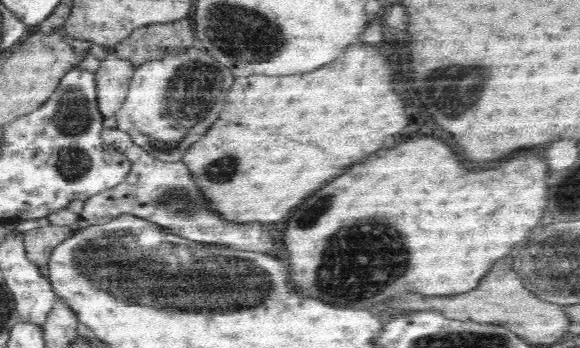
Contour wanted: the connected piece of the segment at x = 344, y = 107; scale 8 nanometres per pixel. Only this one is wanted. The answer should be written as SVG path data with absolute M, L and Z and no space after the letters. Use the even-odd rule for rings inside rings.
M364 44L350 46L346 50L346 56L344 58L346 60L342 64L332 62L332 64L326 64L324 68L318 68L314 72L300 74L300 76L246 76L246 78L236 78L236 82L228 90L226 106L220 112L220 118L216 120L216 124L212 124L212 128L198 142L194 142L190 146L181 160L188 167L190 175L194 177L200 193L205 196L205 200L207 200L207 204L209 204L212 212L217 212L224 220L230 220L230 222L262 222L262 224L284 222L286 220L284 216L289 216L292 208L296 208L298 204L302 204L308 196L312 196L326 182L330 182L332 178L340 176L340 172L344 172L346 166L356 164L356 162L364 160L366 154L380 150L384 146L384 140L388 136L394 136L404 126L408 126L410 118L404 112L404 106L402 106L400 98L396 98L392 94L392 90L390 90L390 80L394 76L394 70L392 70L390 60L382 52L374 50L372 46L364 46Z

